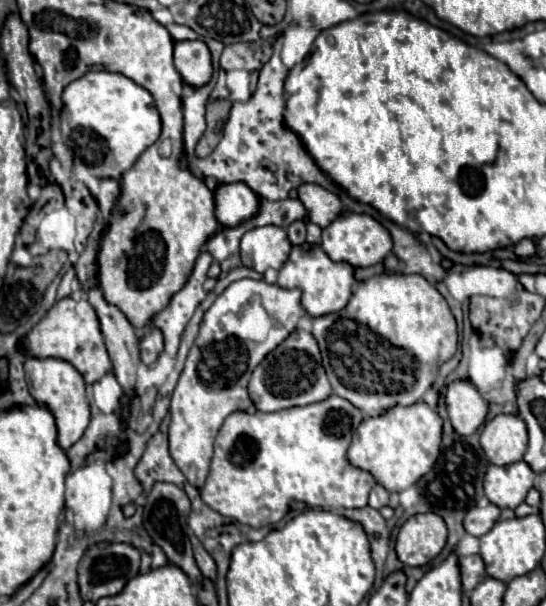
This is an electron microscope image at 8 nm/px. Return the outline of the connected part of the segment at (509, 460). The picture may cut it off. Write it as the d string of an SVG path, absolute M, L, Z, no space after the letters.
M496 415L480 433L480 445L490 465L506 467L518 463L526 453L526 425L518 415Z

